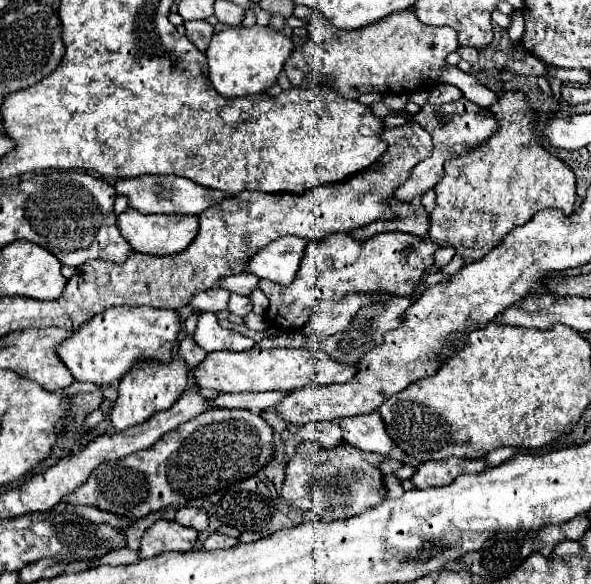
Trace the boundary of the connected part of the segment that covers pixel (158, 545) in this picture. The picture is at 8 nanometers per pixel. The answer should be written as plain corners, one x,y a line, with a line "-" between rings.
155,521
141,539
141,559
157,557
165,551
191,551
197,541
197,531
179,525
177,521

